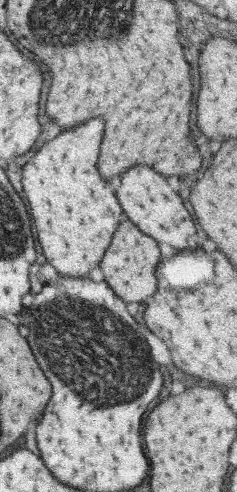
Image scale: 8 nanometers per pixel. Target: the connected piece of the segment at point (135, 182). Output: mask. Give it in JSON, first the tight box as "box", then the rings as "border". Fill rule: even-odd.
{"box":[117,165,195,249],"border":[[[139,165],[129,169],[117,187],[117,199],[129,219],[143,231],[145,235],[158,243],[167,243],[175,249],[185,249],[189,245],[189,237],[195,235],[195,223],[189,211],[185,209],[181,197],[167,185],[165,177],[155,173],[153,169]]]}

